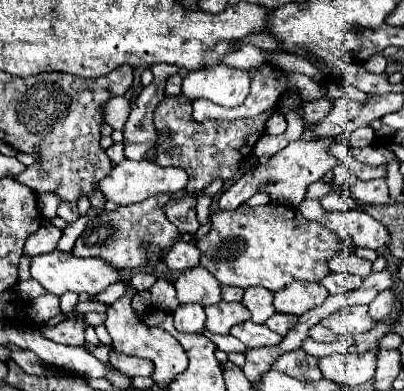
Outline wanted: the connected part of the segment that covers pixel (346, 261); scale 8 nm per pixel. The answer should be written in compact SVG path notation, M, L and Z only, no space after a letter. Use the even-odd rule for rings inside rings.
M341 252L341 256L329 260L331 272L347 272L347 274L357 274L361 278L367 278L371 274L371 266L373 266L373 262L363 260L357 254L351 254L351 252L349 254Z

